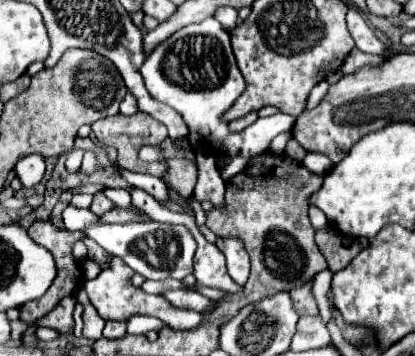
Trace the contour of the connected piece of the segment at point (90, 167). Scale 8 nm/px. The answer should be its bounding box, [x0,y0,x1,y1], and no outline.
[80,151,99,174]

